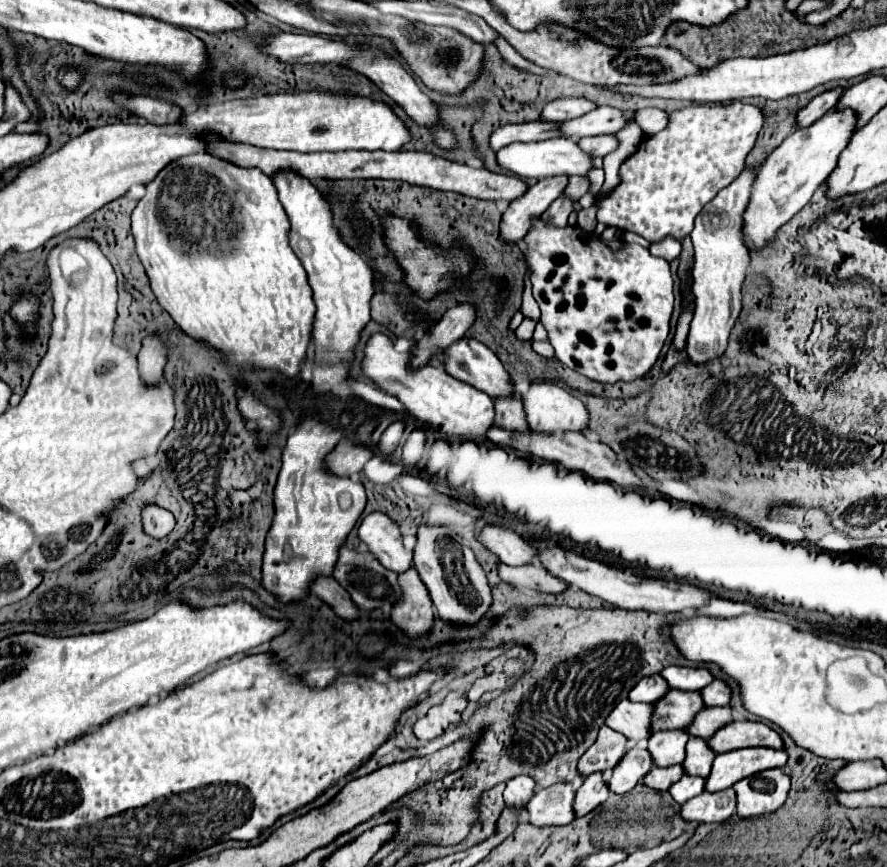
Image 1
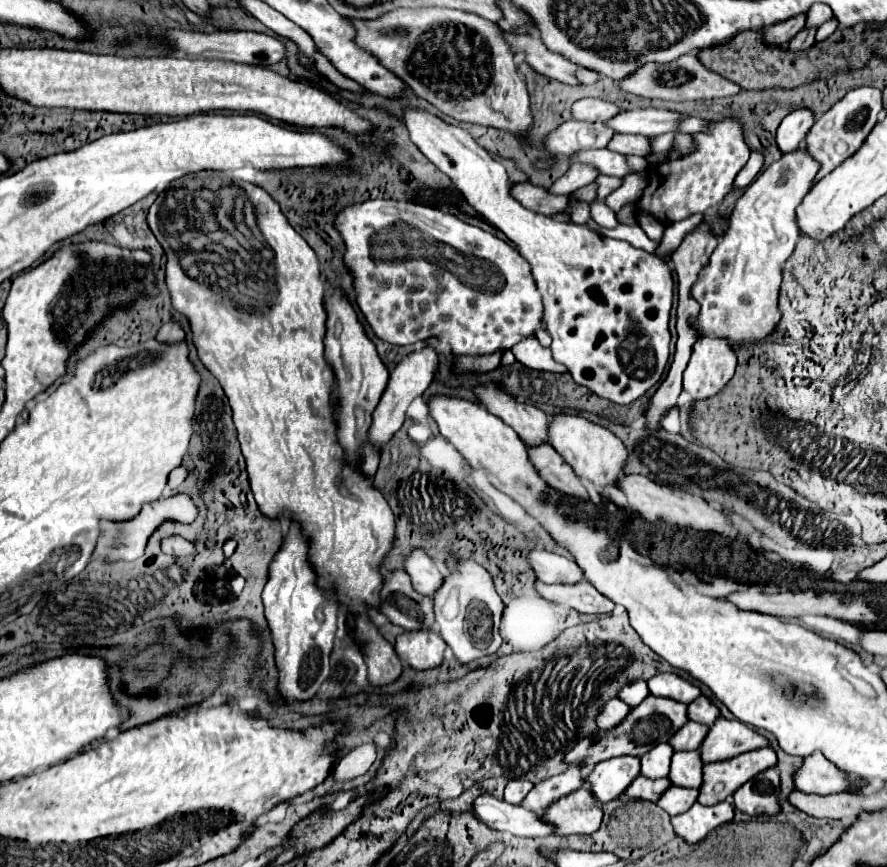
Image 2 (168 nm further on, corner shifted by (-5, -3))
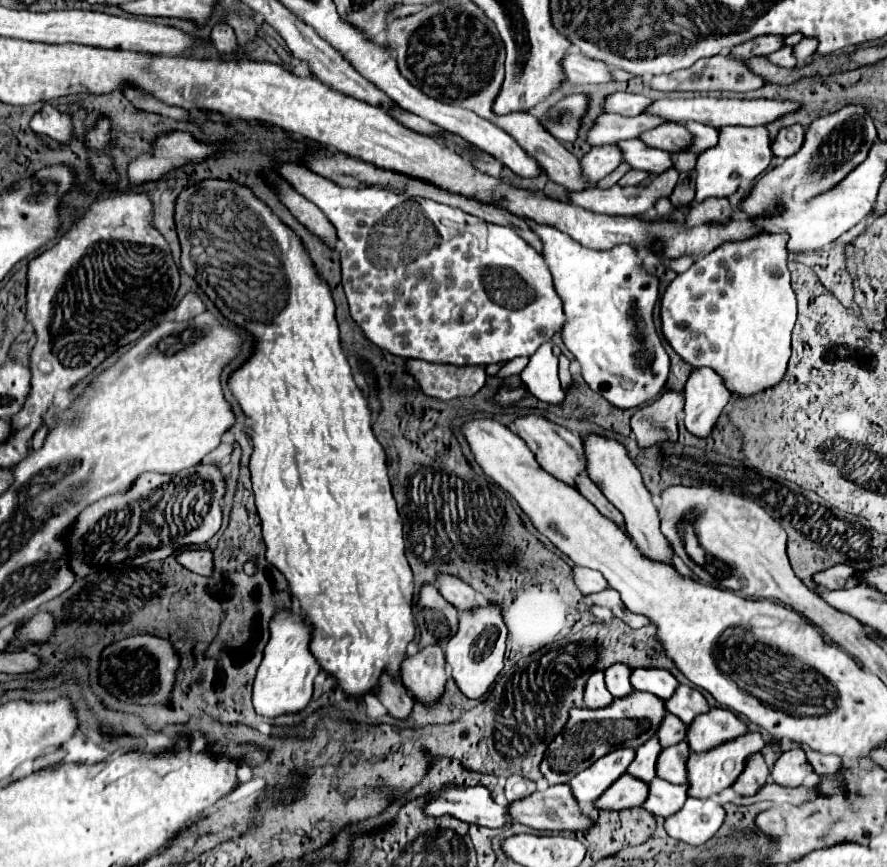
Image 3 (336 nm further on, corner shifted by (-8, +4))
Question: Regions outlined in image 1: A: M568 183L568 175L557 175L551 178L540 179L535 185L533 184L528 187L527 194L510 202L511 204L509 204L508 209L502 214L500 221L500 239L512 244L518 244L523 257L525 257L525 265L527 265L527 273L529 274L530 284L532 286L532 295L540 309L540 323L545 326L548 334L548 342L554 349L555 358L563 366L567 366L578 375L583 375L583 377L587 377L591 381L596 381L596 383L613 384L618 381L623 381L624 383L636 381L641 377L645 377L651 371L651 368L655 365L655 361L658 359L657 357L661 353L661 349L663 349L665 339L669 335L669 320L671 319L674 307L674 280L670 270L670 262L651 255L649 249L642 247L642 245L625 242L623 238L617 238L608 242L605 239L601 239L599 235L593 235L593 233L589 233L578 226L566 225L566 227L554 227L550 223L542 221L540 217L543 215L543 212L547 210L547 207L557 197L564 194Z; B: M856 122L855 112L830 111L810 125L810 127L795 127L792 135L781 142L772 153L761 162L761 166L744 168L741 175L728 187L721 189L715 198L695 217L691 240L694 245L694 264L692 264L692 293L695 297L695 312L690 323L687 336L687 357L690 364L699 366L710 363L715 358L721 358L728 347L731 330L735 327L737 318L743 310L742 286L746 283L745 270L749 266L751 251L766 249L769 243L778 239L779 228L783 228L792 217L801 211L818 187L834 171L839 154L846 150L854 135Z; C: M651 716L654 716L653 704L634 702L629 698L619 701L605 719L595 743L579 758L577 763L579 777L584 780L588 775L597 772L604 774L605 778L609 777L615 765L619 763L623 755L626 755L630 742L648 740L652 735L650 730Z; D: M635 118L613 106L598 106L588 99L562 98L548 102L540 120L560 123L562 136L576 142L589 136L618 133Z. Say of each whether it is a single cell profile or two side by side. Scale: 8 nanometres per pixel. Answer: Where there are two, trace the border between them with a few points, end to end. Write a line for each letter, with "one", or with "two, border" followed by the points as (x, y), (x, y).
A: two, border (539, 217), (536, 216), (530, 222), (530, 227), (518, 243)
B: two, border (757, 167), (754, 180), (749, 189), (749, 198), (741, 215), (742, 243), (750, 251)
C: two, border (604, 724), (620, 732), (629, 742)
D: two, border (598, 106), (581, 116), (567, 119), (560, 124)

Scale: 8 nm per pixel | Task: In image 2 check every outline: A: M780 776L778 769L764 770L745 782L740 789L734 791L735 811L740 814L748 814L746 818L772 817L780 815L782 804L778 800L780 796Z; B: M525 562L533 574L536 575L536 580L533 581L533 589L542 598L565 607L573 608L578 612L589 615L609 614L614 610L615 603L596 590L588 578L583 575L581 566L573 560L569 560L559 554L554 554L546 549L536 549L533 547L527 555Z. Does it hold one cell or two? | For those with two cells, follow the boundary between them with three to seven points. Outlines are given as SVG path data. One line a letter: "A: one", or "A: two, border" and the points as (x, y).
A: one
B: two, border (583, 575), (577, 581), (571, 583), (545, 583), (536, 579)

